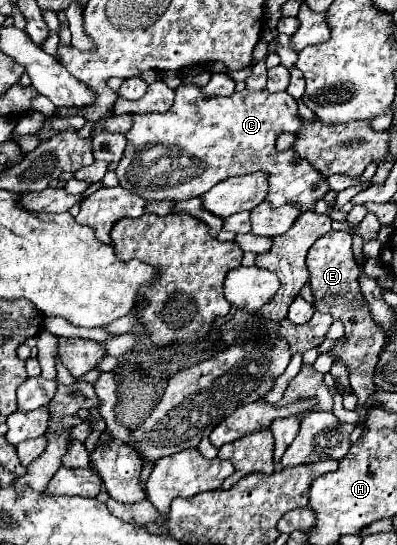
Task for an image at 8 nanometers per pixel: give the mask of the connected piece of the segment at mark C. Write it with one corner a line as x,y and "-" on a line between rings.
178,86
174,104
168,112
162,114
132,114
132,128
128,130
128,146
124,150
124,156
116,168
116,176
120,180
120,186
130,190
132,194
138,194
144,200
188,200
194,196
204,194
218,182
224,182
230,176
240,174
252,174
252,172
264,172
268,174
268,194
266,200
270,206
282,206
282,204
296,204
302,212
312,210
314,204
324,198
324,194
330,190
330,184
322,174
316,174
312,164
306,158
300,158
296,152
286,150
278,152
274,146
274,140
280,132
296,132
300,130
302,120
298,118
298,104
288,92
276,92
270,94
264,92
234,92
232,96
220,96
220,98
202,98
202,90
196,86

